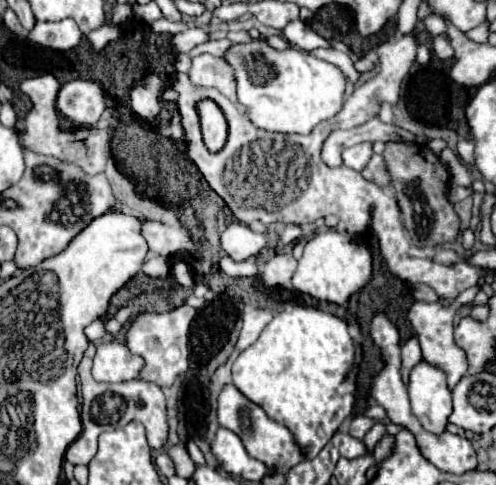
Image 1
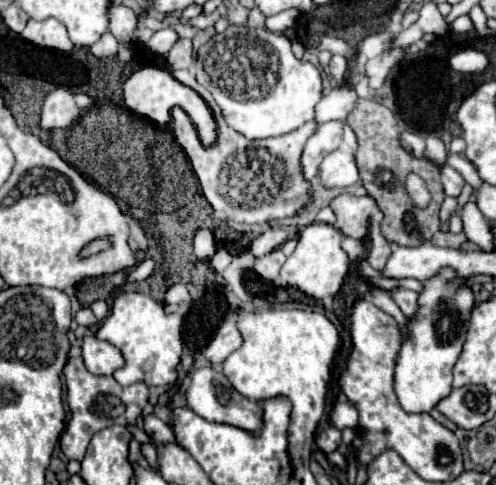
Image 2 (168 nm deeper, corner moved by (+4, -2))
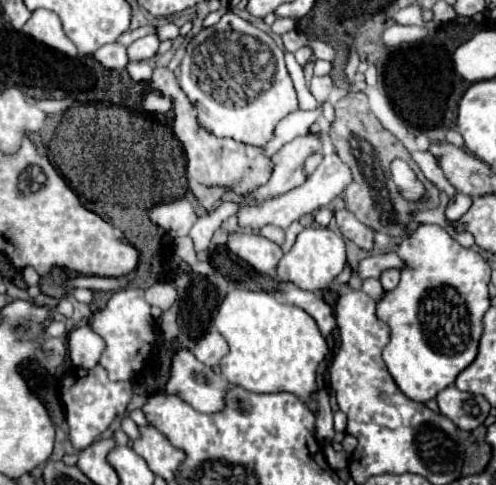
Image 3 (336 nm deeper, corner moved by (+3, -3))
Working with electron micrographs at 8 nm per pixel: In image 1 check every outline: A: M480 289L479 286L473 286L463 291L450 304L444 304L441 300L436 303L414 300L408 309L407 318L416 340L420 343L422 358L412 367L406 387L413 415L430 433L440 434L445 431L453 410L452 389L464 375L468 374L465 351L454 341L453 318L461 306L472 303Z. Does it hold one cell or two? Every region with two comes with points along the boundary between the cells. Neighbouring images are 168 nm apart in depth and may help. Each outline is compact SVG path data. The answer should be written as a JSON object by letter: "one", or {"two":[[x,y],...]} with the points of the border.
{"A":{"two":[[421,358],[438,367],[446,375],[446,383],[451,390]]}}

